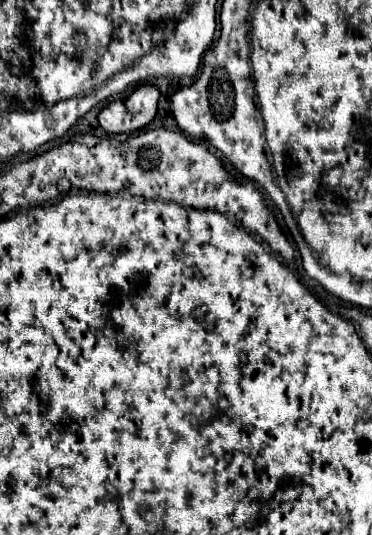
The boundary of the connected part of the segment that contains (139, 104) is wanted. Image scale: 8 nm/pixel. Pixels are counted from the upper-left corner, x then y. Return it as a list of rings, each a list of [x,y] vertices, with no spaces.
[[[140,86],[130,94],[130,98],[110,102],[98,114],[98,122],[110,134],[134,132],[138,128],[144,128],[156,116],[158,96],[160,92],[156,86]]]

